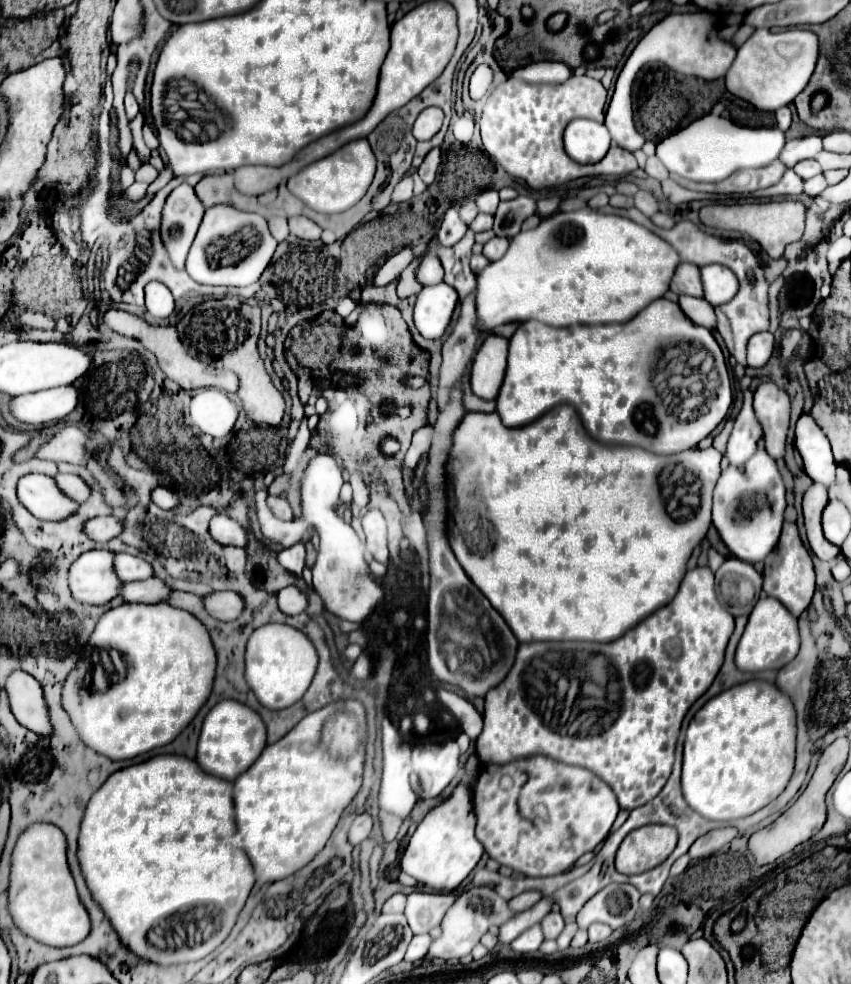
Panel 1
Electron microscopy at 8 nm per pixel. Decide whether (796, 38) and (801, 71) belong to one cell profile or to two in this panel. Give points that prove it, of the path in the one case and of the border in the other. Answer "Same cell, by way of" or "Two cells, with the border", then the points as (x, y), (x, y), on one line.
Same cell, by way of (805, 50)

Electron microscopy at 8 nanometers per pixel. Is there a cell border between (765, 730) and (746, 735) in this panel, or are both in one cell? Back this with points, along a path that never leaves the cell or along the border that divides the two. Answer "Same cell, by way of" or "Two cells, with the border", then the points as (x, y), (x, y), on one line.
Same cell, by way of (749, 737)

